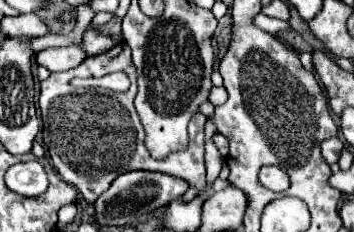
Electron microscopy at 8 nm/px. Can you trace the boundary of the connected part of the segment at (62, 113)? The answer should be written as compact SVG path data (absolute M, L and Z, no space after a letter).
M119 42L119 60L121 64L129 64L131 88L127 92L111 92L105 88L75 88L65 80L65 74L53 72L47 80L41 82L39 108L43 118L43 142L49 148L51 162L59 176L73 184L79 194L93 204L111 182L131 170L155 170L169 176L177 176L187 180L197 190L205 188L205 164L203 164L203 148L205 148L205 122L207 118L197 112L189 122L189 146L185 150L173 152L163 160L155 160L149 150L145 150L145 130L139 122L139 116L133 106L133 98L137 94L135 84L135 66L131 62L131 50L125 42Z

